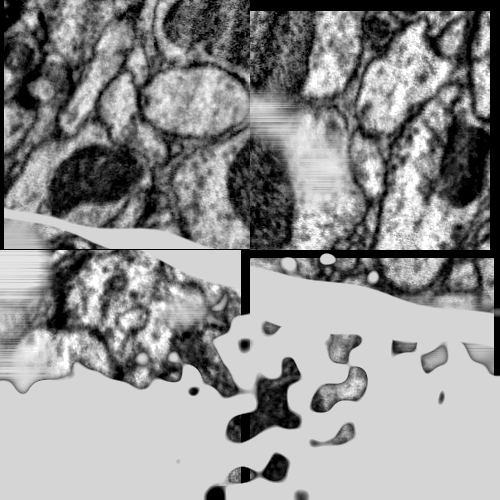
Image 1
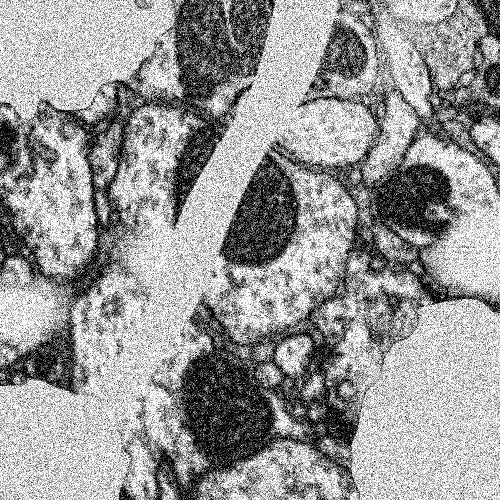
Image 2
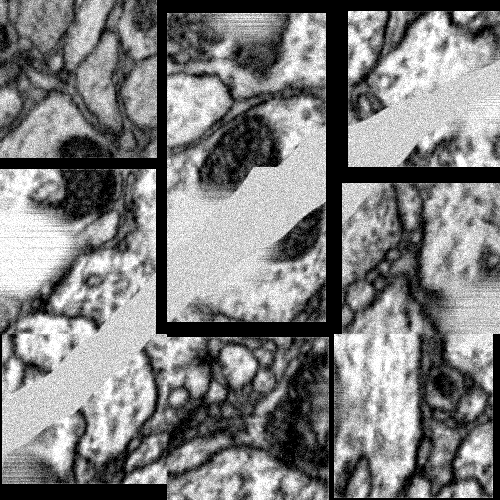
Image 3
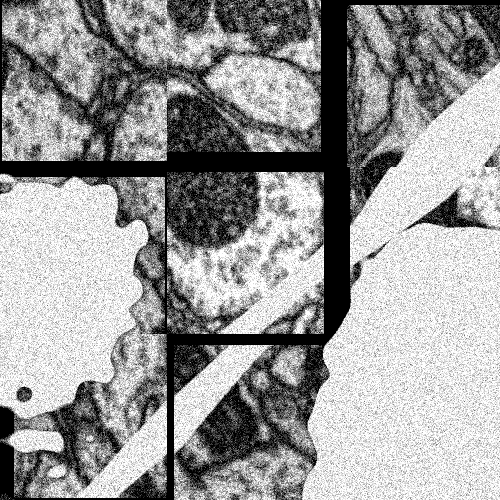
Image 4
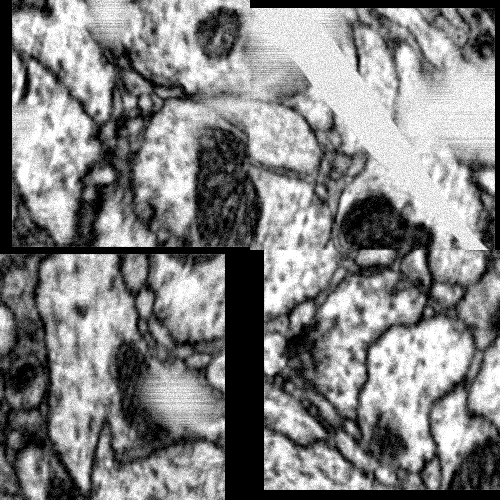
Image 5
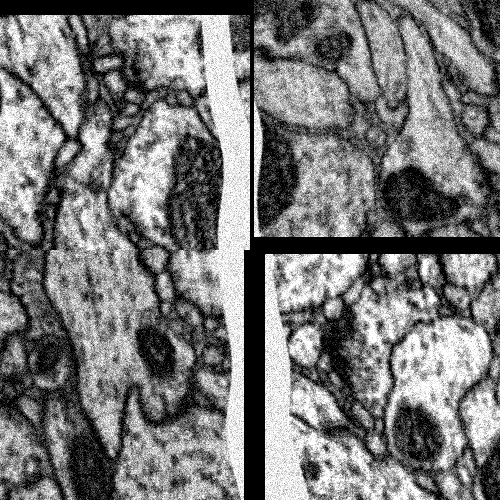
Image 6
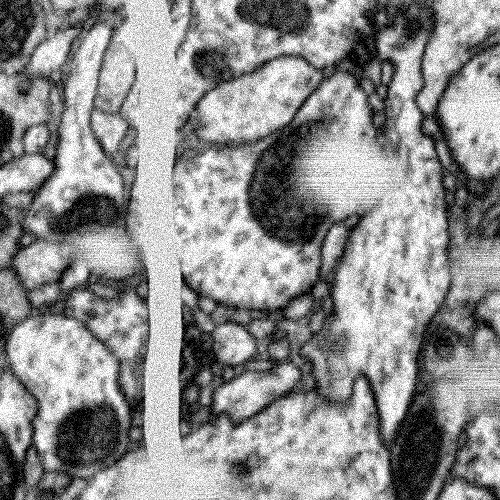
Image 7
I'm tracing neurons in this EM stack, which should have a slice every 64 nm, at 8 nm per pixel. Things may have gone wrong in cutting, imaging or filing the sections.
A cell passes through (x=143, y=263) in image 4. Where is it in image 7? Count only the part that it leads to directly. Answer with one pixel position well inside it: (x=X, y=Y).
(x=333, y=248)

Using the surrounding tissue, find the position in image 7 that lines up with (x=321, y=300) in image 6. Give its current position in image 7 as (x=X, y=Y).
(x=217, y=298)

